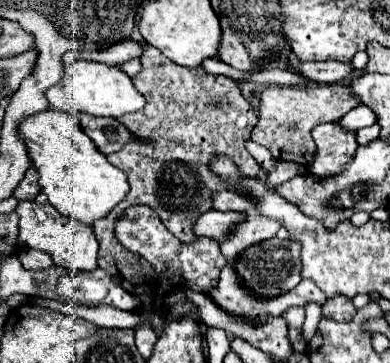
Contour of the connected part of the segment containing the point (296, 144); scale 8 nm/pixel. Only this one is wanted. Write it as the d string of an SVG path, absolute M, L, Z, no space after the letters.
M303 85L303 87L267 87L261 93L259 121L251 131L251 139L267 147L273 157L289 159L299 165L309 165L315 159L317 145L311 137L315 123L339 121L347 111L359 105L359 97L349 85Z

